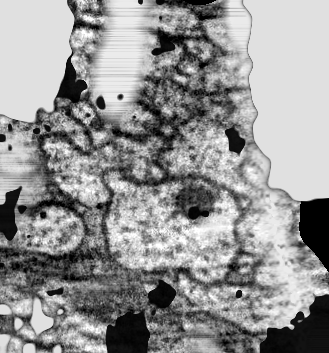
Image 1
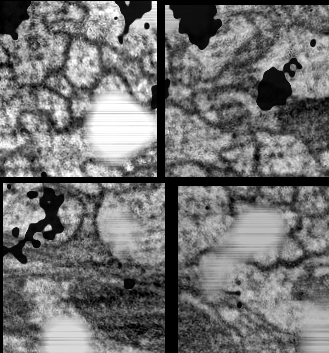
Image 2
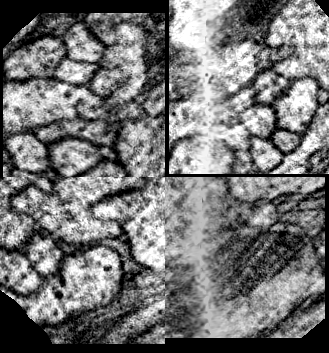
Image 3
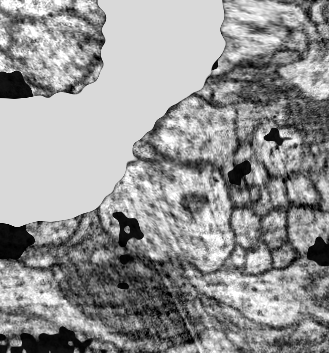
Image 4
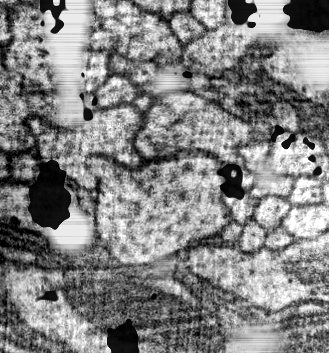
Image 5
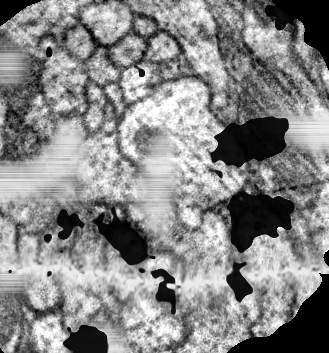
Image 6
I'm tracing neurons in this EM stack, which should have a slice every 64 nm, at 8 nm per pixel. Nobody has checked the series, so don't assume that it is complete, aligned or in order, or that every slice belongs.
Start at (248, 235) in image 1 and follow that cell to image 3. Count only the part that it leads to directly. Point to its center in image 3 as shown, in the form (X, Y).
(233, 135)

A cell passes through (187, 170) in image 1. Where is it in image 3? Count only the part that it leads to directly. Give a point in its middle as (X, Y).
(148, 150)

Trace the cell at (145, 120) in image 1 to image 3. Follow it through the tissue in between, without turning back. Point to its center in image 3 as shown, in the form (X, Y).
(73, 155)

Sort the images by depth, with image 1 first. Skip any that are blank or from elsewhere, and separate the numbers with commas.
1, 6, 4, 5, 2, 3

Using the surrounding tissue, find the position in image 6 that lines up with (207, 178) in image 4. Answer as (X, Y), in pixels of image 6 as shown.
(127, 150)

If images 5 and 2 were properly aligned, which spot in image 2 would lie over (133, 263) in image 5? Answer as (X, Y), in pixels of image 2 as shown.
(139, 266)

